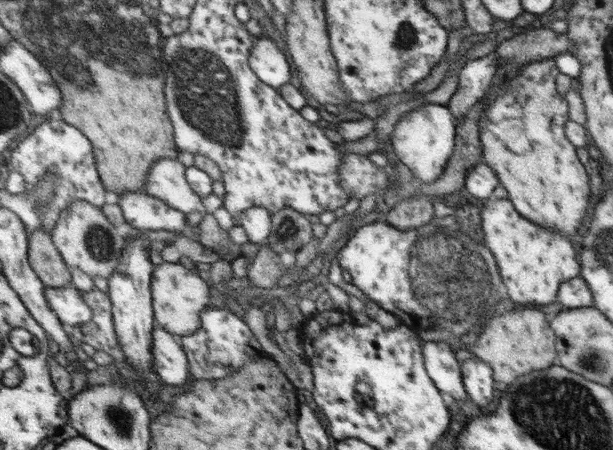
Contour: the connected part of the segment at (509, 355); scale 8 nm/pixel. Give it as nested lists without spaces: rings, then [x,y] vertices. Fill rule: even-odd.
[[[518,308],[512,310],[510,316],[494,318],[494,326],[484,324],[470,352],[484,360],[484,364],[492,364],[492,372],[496,372],[496,382],[504,384],[510,384],[516,376],[519,378],[522,374],[528,374],[530,370],[548,368],[556,358],[554,334],[548,328],[544,314],[534,308]]]

